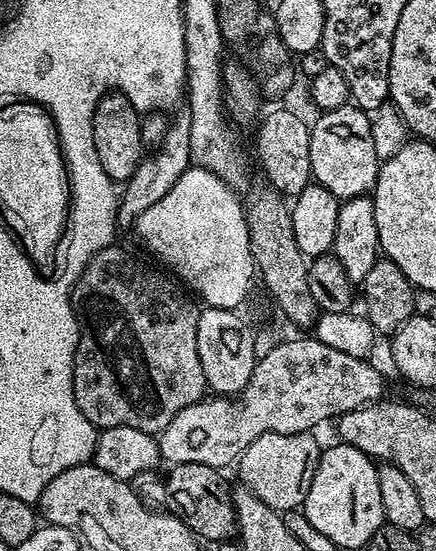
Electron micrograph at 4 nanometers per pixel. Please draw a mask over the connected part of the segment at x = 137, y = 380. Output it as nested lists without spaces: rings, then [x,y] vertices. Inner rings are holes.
[[[103,247],[99,252],[93,253],[91,262],[83,268],[83,274],[71,285],[71,306],[79,324],[79,342],[73,367],[73,395],[81,415],[85,415],[85,419],[89,419],[89,423],[93,423],[96,430],[102,431],[109,427],[137,427],[137,431],[155,435],[170,423],[173,415],[177,415],[177,411],[185,411],[185,407],[204,400],[205,394],[208,392],[201,359],[197,355],[197,319],[200,310],[195,309],[196,302],[166,272],[160,271],[154,264],[151,266],[146,265],[143,261],[138,261],[133,254],[126,253],[123,249],[111,248]]]

